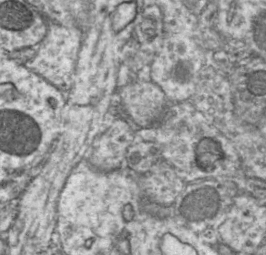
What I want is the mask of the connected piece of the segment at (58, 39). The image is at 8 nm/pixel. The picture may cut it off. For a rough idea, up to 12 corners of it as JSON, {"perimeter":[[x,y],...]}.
{"perimeter":[[48,23],[24,64],[66,103],[84,30]]}

